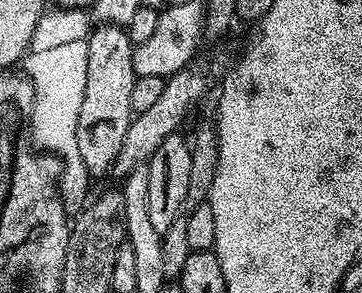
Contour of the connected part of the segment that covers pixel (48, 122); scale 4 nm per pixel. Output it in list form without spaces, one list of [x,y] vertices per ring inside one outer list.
[[[75,43],[58,45],[43,52],[32,52],[24,59],[23,72],[33,85],[33,116],[31,141],[38,151],[52,154],[63,163],[59,174],[59,193],[66,211],[82,209],[81,190],[89,186],[88,177],[81,178],[83,167],[79,156],[79,143],[75,141],[75,124],[79,124],[77,111],[77,77],[83,68],[77,63]]]

